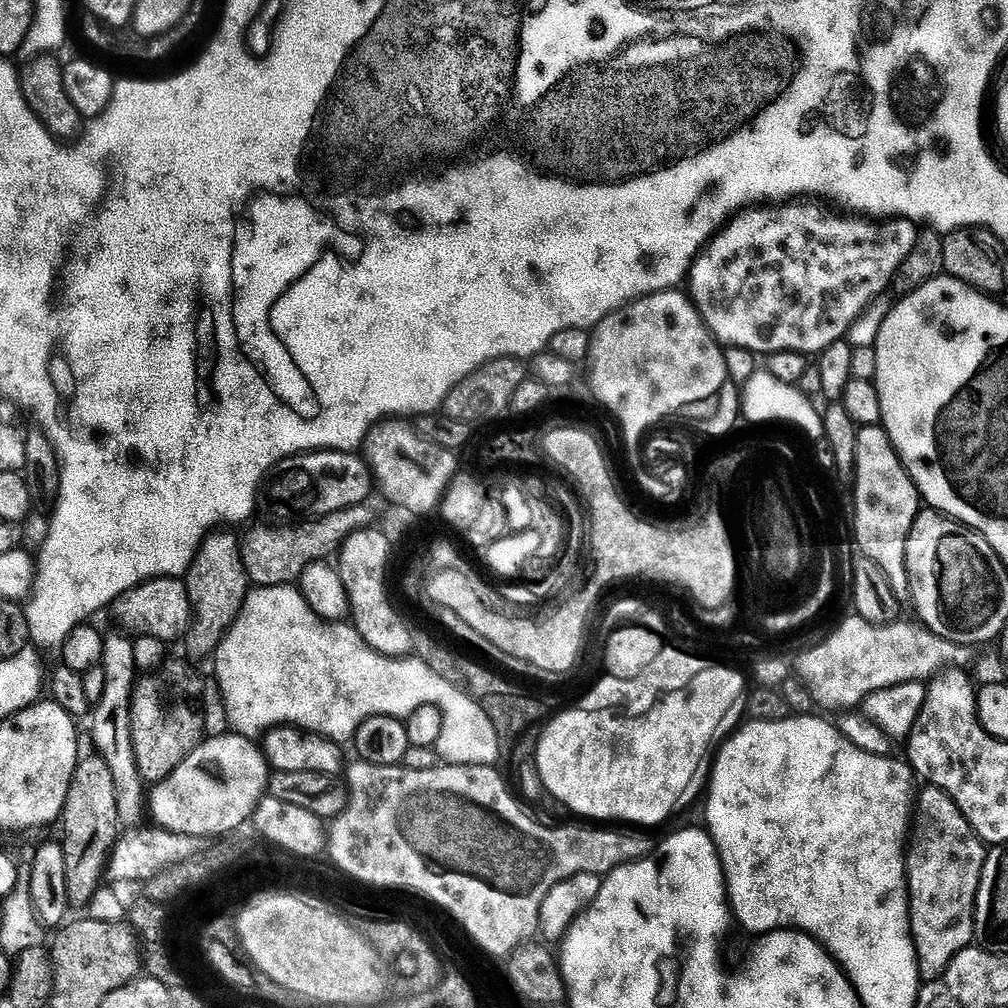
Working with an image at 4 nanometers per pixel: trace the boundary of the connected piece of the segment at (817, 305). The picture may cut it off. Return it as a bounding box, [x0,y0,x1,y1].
[690,198,918,354]

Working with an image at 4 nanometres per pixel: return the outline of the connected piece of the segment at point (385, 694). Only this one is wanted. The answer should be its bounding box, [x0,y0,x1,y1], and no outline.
[214,584,451,742]

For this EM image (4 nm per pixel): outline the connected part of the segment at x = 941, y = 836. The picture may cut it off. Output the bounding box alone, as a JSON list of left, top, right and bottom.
[906,786,986,981]

